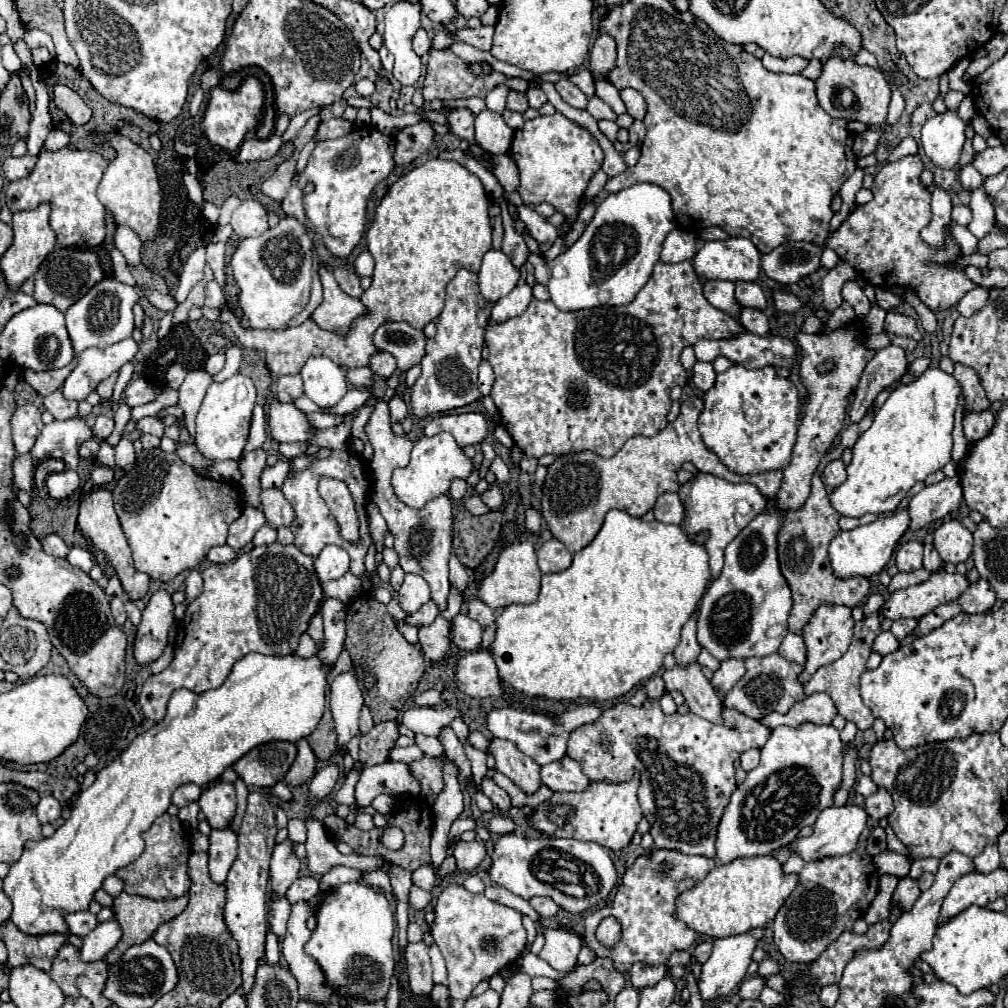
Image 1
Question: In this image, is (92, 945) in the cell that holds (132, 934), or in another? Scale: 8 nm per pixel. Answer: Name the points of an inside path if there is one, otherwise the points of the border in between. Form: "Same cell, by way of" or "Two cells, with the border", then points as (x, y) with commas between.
Two cells, with the border (105, 960), (108, 953), (119, 943), (122, 936), (120, 924), (116, 918)

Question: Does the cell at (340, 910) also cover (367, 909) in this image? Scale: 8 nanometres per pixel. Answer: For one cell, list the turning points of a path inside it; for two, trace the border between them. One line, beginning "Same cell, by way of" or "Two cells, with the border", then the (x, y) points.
Same cell, by way of (353, 914)

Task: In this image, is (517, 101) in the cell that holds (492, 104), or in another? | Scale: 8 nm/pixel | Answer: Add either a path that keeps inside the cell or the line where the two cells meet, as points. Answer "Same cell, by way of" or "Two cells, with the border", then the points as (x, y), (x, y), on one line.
Two cells, with the border (506, 109), (506, 101), (508, 95), (513, 90)

